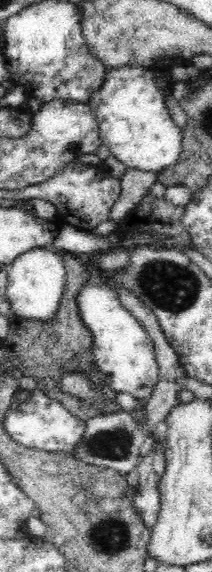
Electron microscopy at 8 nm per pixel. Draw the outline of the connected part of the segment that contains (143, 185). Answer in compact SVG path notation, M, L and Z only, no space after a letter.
M126 168L124 175L119 178L121 195L108 214L107 220L122 223L125 216L140 203L140 199L158 183L158 178L158 172L140 172L136 168Z

